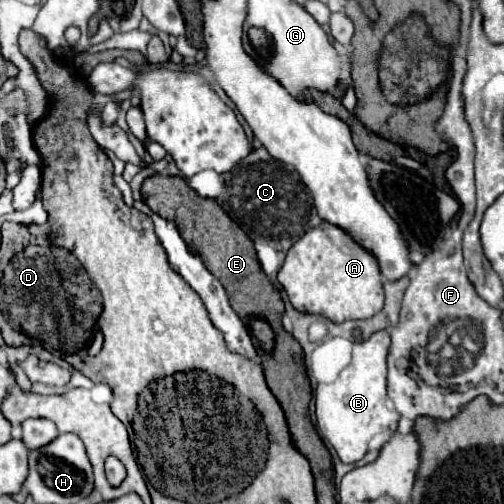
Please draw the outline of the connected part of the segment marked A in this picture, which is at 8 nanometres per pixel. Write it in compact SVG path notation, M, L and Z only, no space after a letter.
M323 222L319 228L313 228L305 232L287 252L287 258L279 270L277 280L285 288L291 304L299 308L301 312L313 312L313 314L323 314L333 322L345 322L345 320L361 320L361 318L371 318L383 308L383 284L381 284L381 272L379 272L379 262L377 258L357 244L353 236L329 222Z

